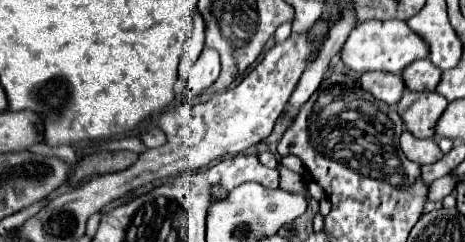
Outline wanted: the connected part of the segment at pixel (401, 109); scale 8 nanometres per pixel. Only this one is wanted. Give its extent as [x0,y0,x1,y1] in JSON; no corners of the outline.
[397,92,447,138]

